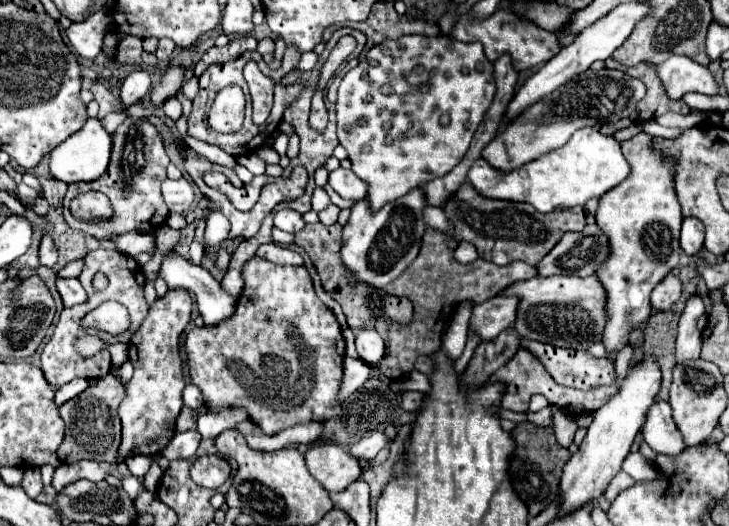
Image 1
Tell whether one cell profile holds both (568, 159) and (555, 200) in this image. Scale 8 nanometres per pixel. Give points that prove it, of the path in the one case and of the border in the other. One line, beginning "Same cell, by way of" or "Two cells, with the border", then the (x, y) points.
Same cell, by way of (567, 180)

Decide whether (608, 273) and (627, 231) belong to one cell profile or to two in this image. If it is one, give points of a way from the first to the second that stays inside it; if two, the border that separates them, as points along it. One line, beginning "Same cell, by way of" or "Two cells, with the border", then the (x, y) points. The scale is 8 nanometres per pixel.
Same cell, by way of (633, 247)

